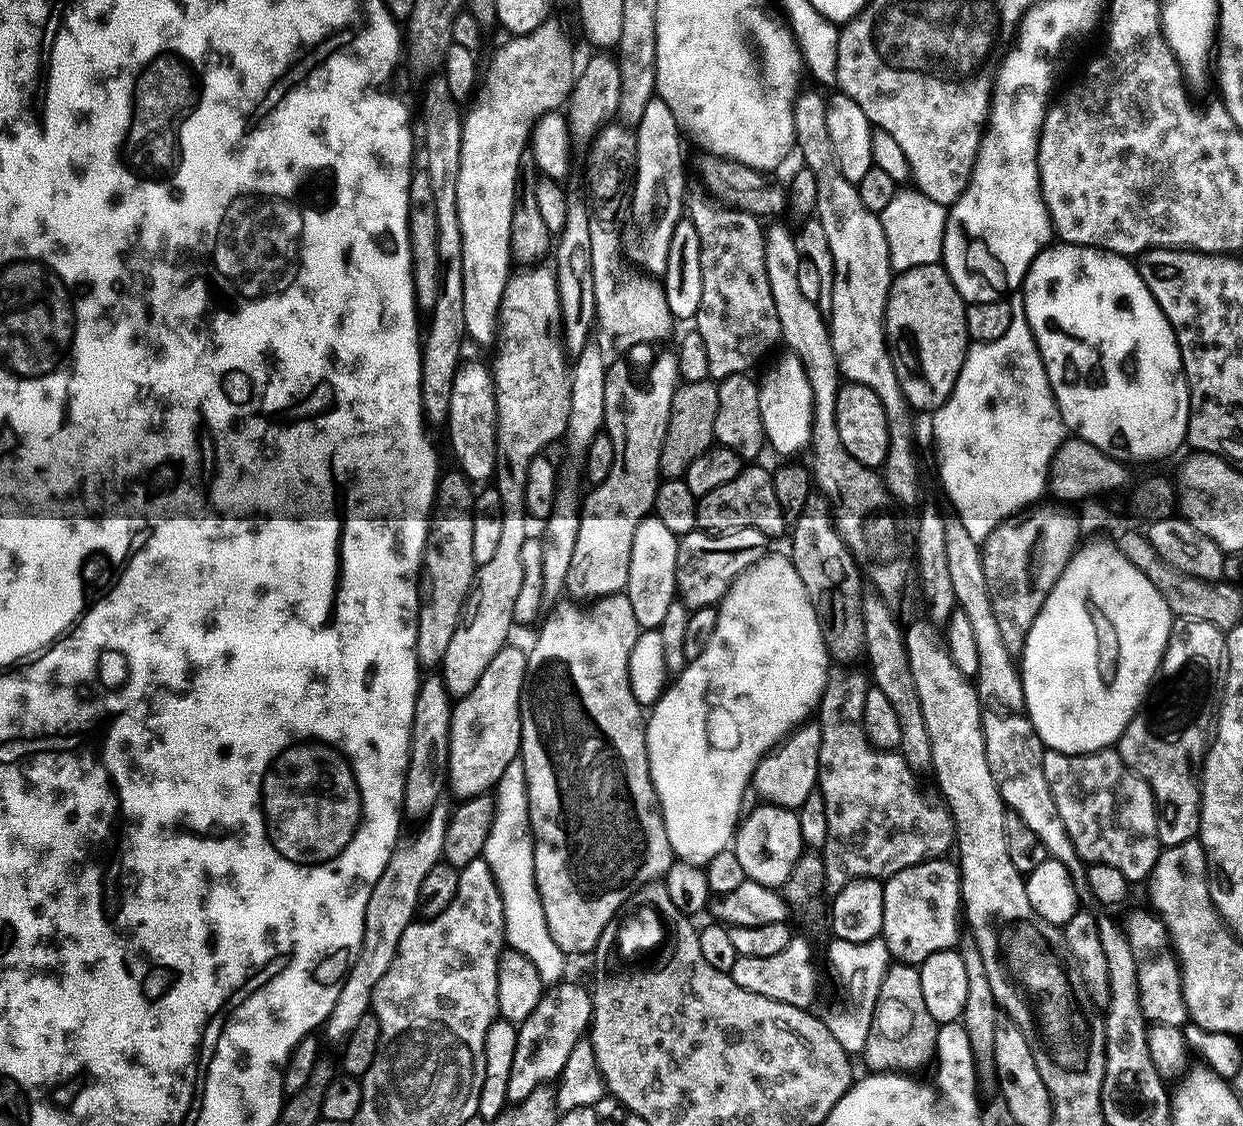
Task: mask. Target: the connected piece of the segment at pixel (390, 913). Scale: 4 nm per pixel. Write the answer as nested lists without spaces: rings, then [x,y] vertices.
[[[437,806],[432,815],[427,817],[424,829],[415,838],[409,848],[397,847],[388,859],[386,870],[382,878],[374,886],[370,894],[370,902],[366,902],[366,918],[364,919],[364,937],[360,953],[354,957],[352,966],[348,970],[344,982],[340,986],[338,1002],[334,1002],[334,1010],[330,1010],[328,1019],[324,1024],[324,1031],[336,1042],[342,1042],[354,1028],[358,1018],[362,1018],[372,1003],[372,990],[378,978],[390,968],[394,962],[398,942],[402,942],[402,934],[408,924],[413,923],[417,915],[416,902],[418,890],[422,888],[422,878],[430,874],[435,864],[441,863],[444,855],[444,835],[448,825],[448,816],[443,807]]]

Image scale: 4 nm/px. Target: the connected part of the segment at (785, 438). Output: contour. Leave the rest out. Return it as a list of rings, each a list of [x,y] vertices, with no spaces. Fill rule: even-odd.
[[[787,350],[768,368],[764,377],[759,377],[758,410],[762,414],[764,435],[770,448],[782,452],[790,458],[794,452],[800,452],[809,447],[812,439],[812,392],[807,380],[803,362]]]

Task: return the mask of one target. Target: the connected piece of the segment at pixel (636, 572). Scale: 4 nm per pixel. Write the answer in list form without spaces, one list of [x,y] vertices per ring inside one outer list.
[[[649,514],[644,520],[638,522],[638,528],[634,530],[634,542],[630,546],[630,570],[628,571],[628,587],[626,595],[630,598],[630,607],[634,610],[634,618],[638,618],[641,629],[659,629],[662,618],[666,618],[666,610],[677,599],[676,594],[676,549],[678,537],[666,525],[660,521],[659,516]]]

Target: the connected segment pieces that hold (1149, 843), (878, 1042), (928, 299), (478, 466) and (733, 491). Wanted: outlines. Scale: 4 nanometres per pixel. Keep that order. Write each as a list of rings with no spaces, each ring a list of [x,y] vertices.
[[[1101,748],[1099,752],[1086,752],[1082,756],[1065,756],[1062,752],[1048,750],[1044,753],[1044,773],[1046,774],[1048,789],[1054,798],[1054,806],[1058,806],[1058,814],[1062,818],[1062,826],[1066,826],[1066,834],[1070,834],[1070,838],[1074,842],[1074,850],[1078,853],[1080,859],[1084,861],[1085,865],[1105,864],[1106,866],[1114,866],[1114,870],[1122,870],[1122,874],[1126,874],[1129,882],[1136,882],[1136,880],[1140,880],[1140,882],[1147,881],[1162,851],[1161,842],[1156,836],[1156,800],[1152,796],[1148,783],[1140,776],[1137,776],[1124,763],[1119,751],[1112,748]]]
[[[889,963],[888,972],[878,990],[876,1009],[872,1011],[862,1059],[872,1067],[869,1069],[880,1074],[914,1074],[910,1072],[933,1063],[937,1043],[938,1025],[930,1010],[926,1010],[926,998],[922,998],[919,967]]]
[[[943,263],[914,266],[893,279],[888,288],[888,301],[884,303],[884,335],[887,351],[892,353],[892,365],[900,389],[909,405],[917,413],[935,413],[950,398],[970,347],[966,330],[966,301],[958,294]]]
[[[465,359],[454,374],[450,390],[450,410],[446,433],[452,443],[459,471],[469,480],[479,482],[496,471],[496,391],[489,365],[480,360]]]
[[[756,466],[741,467],[738,478],[733,478],[723,486],[717,486],[710,490],[710,494],[697,499],[696,527],[699,531],[723,534],[753,528],[769,538],[780,536],[783,532],[785,535],[786,513],[778,502],[778,494],[774,494],[772,472],[769,469],[752,467]]]

